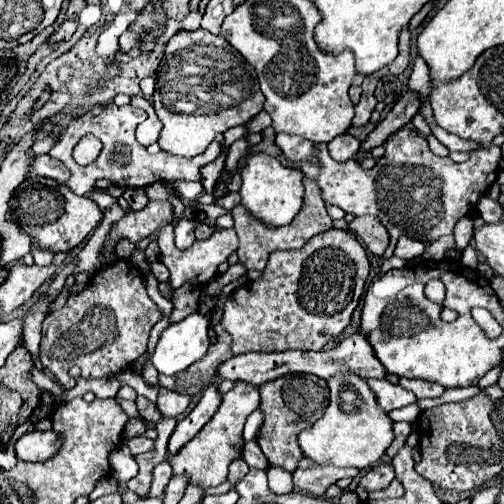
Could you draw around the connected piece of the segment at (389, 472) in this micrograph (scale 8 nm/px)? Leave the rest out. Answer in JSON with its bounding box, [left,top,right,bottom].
[360,464,394,492]

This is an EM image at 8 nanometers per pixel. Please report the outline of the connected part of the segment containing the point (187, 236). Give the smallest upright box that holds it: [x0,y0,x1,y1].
[174,218,196,250]

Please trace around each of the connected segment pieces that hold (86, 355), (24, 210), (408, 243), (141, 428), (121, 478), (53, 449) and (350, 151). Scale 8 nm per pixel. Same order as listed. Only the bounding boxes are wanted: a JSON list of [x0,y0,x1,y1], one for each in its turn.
[[40,260,160,390],[10,178,102,254],[394,236,426,260],[124,418,146,442],[110,446,138,484],[16,430,64,462],[328,132,360,162]]

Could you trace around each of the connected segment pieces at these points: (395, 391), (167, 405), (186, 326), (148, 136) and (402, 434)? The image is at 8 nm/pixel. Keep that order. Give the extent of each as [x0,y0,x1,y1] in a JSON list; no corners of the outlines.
[[368,378,416,412],[156,388,190,418],[150,312,210,376],[130,96,162,146],[386,422,412,458]]

